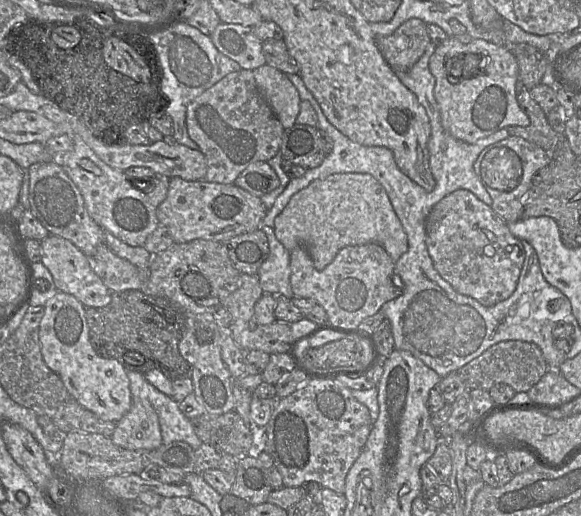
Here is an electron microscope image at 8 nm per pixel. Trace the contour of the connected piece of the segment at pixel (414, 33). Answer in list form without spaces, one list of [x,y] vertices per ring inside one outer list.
[[[411,18],[401,24],[393,34],[376,37],[378,48],[394,71],[409,71],[421,58],[431,42],[427,24]]]

